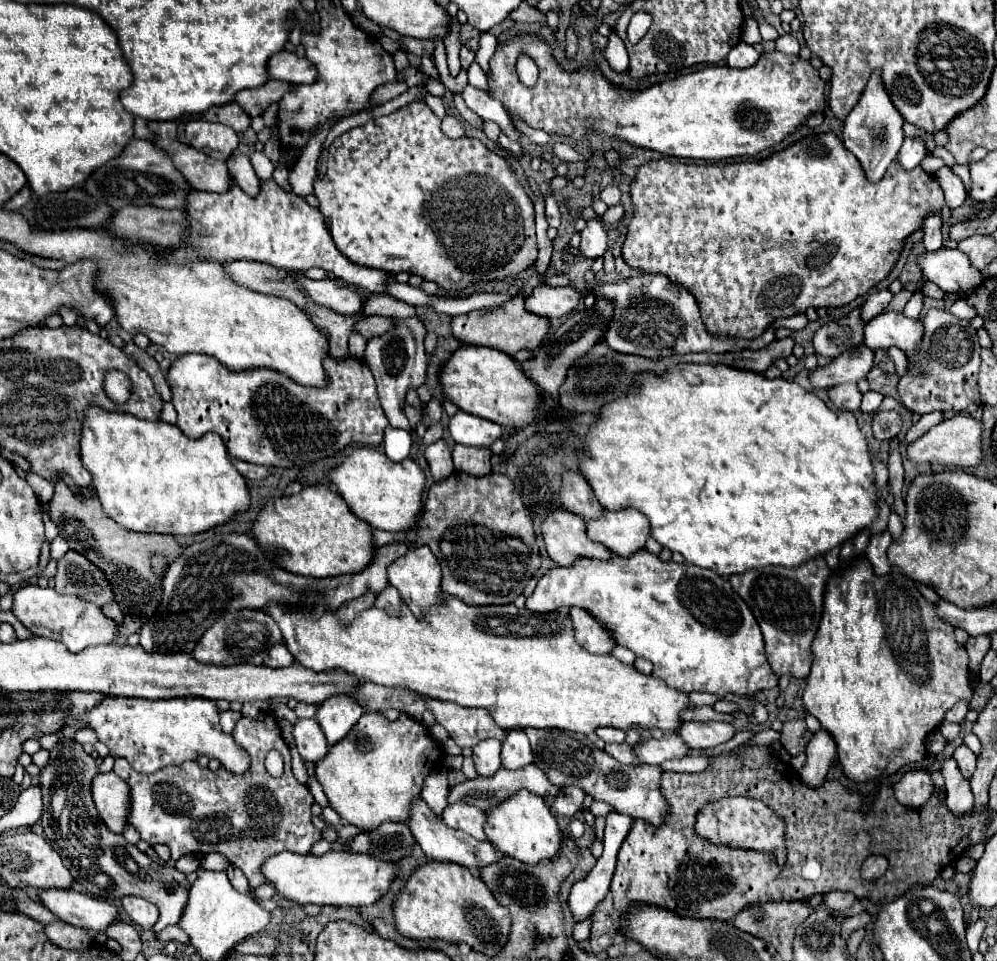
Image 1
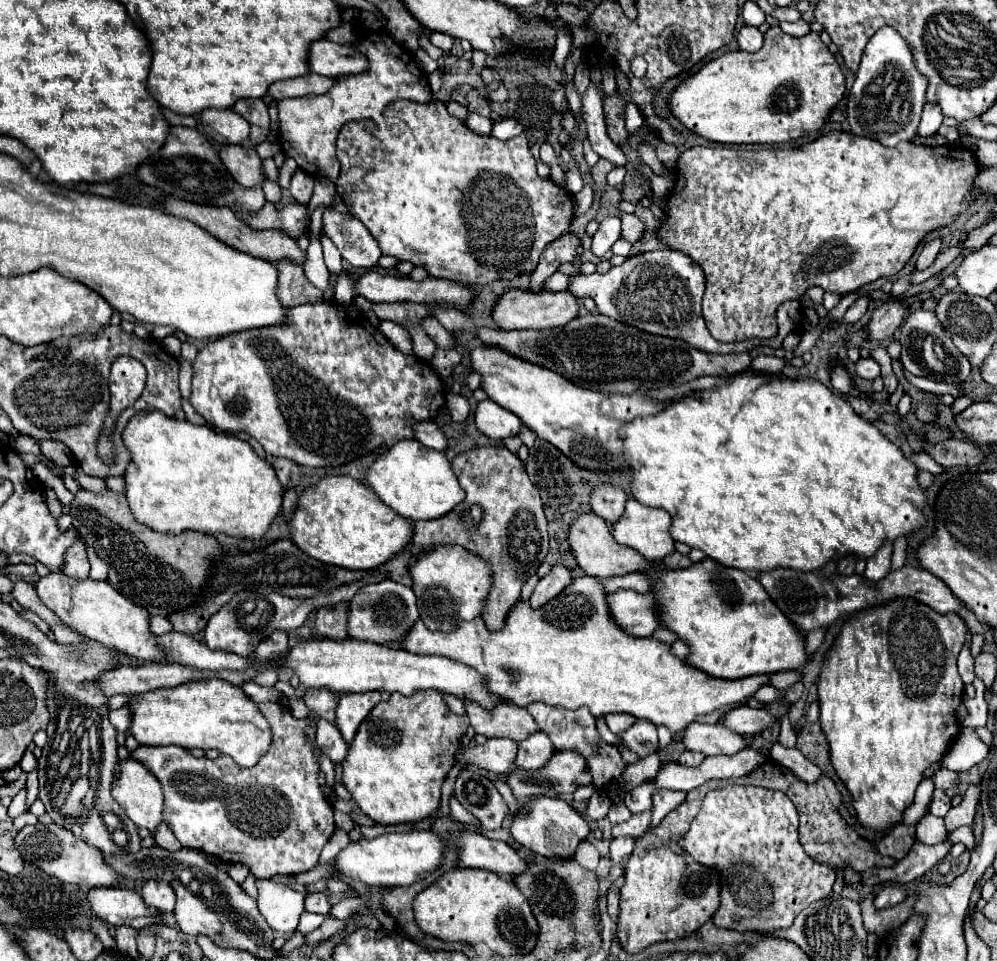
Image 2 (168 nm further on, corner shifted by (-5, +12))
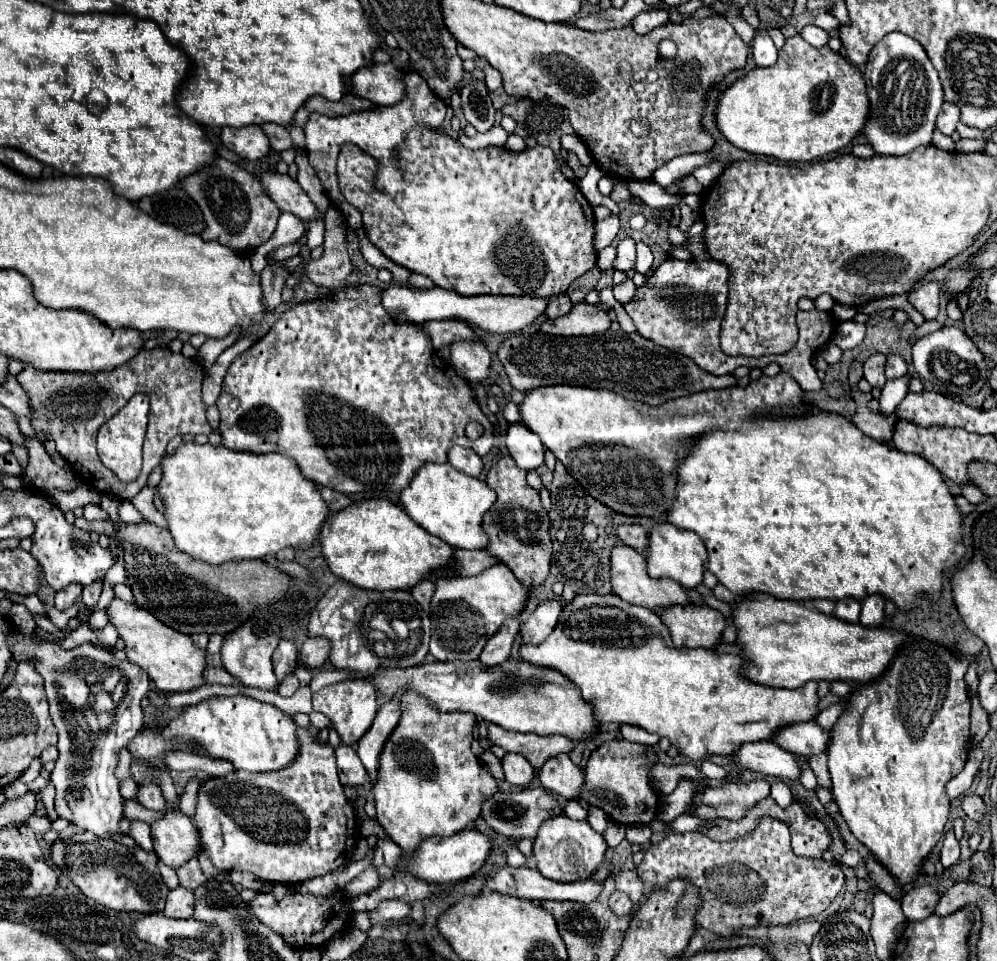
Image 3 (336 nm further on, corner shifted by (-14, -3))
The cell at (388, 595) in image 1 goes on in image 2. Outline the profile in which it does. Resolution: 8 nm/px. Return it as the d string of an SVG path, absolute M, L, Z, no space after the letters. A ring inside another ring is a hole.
M383 579L379 583L361 587L353 597L349 609L349 637L373 643L395 643L407 633L407 627L411 627L411 623L415 623L417 619L419 611L413 589L399 585L391 579Z

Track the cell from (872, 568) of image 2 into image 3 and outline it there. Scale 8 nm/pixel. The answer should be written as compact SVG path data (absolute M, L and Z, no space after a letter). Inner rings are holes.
M868 596L862 602L860 624L864 626L880 626L884 620L884 598L882 596Z

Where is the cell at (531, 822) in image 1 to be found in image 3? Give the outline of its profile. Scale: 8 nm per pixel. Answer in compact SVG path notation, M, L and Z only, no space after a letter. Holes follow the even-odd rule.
M564 814L544 820L534 840L534 858L538 862L538 870L546 878L552 878L556 882L576 882L576 880L592 878L606 850L608 844L604 836L592 830L592 826L586 820L572 820Z

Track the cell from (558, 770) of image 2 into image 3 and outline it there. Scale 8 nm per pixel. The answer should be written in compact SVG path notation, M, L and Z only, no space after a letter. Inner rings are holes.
M612 740L598 746L588 758L584 776L584 800L590 806L602 808L618 824L650 824L658 814L658 794L650 786L648 772L658 762L652 746L632 744L626 740Z

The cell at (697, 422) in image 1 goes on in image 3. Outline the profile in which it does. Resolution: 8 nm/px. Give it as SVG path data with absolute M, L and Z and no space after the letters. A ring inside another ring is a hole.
M814 412L804 418L750 418L738 430L732 432L710 432L700 436L694 444L688 446L688 456L678 466L678 498L674 508L668 514L668 522L684 530L696 532L708 550L706 568L716 574L720 584L724 584L740 600L752 594L766 594L776 600L796 600L808 602L814 598L840 600L852 596L862 600L872 594L880 594L886 600L892 600L898 610L912 612L918 608L918 600L926 596L930 602L940 600L942 592L942 574L960 562L964 556L962 542L962 514L956 506L956 498L944 482L942 474L920 454L898 452L892 446L880 444L860 432L848 418L842 414Z

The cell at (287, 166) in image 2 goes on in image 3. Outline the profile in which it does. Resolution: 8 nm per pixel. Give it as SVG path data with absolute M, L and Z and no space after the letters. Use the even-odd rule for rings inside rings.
M266 172L266 174L262 174L260 180L264 182L264 188L270 192L272 200L278 204L278 208L282 212L292 212L298 218L302 218L304 222L322 220L322 214L312 204L312 200L308 202L308 194L288 174Z

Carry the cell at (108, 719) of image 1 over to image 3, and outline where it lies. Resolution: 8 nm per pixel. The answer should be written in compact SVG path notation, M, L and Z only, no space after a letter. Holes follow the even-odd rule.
M238 694L218 696L196 706L188 706L180 718L174 718L164 728L164 736L194 740L204 750L204 754L230 760L236 770L270 772L282 770L296 760L300 752L296 730L298 726L294 724L294 718L290 714L272 704Z

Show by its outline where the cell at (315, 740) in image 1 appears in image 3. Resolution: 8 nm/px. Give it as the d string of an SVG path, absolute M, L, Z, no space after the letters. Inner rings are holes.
M342 744L340 748L336 748L336 762L340 770L340 782L344 786L362 786L366 782L368 772L350 746Z

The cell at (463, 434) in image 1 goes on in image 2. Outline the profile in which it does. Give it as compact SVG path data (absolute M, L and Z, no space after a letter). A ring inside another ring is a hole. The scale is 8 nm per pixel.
M481 401L475 409L477 429L491 439L505 439L517 435L521 421L507 409L495 405L493 401Z

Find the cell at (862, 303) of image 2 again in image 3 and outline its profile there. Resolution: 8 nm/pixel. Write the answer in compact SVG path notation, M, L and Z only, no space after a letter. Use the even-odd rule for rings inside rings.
M842 322L840 324L840 330L834 336L834 342L842 350L856 348L864 340L864 330L866 330L864 324L858 324L858 322Z

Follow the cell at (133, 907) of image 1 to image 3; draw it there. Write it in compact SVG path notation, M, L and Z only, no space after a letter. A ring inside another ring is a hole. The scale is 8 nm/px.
M182 886L172 890L162 914L168 918L190 918L194 914L194 892Z

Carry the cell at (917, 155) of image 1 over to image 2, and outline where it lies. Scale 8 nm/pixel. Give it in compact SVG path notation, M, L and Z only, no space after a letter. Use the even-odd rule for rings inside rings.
M927 103L923 107L923 115L921 115L921 123L917 127L917 135L919 137L931 137L931 135L935 135L937 129L941 127L941 121L943 121L943 115L939 113L939 107Z

